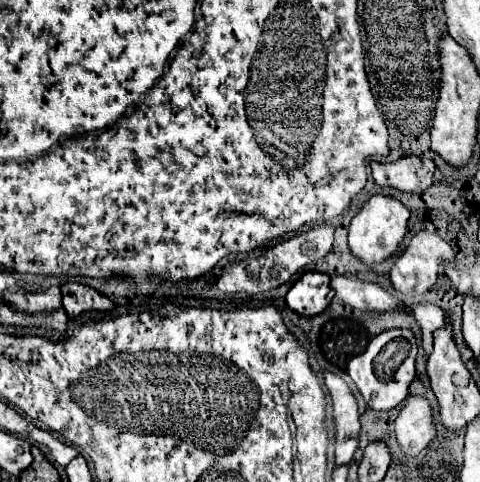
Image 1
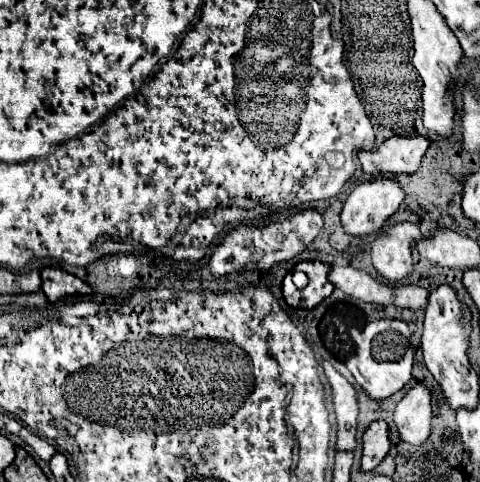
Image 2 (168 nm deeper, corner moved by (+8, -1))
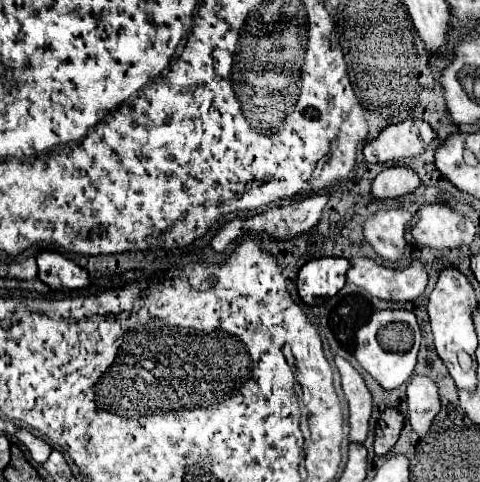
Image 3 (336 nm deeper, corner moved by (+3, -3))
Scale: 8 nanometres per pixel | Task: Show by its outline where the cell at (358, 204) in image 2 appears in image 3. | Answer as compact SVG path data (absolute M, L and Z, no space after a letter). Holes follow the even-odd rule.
M387 168L371 184L371 200L399 200L419 188L419 176L409 168Z

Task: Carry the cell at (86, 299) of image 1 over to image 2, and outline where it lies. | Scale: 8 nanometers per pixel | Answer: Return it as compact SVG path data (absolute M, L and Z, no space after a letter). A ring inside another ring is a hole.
M44 268L40 276L42 276L42 290L50 302L56 302L72 294L82 294L82 296L92 294L92 288L84 280L68 274L62 268Z

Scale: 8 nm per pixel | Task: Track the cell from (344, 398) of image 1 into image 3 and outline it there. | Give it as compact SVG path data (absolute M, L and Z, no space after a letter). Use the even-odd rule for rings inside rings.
M335 356L337 370L341 374L341 386L343 394L349 404L349 442L363 444L367 432L369 432L369 416L371 416L371 394L361 378L361 374L341 356Z

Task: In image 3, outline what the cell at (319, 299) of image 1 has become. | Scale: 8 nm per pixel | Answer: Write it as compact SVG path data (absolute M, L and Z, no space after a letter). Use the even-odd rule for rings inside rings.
M317 258L307 262L297 274L299 298L313 306L335 296L345 286L345 272L349 260L345 258Z

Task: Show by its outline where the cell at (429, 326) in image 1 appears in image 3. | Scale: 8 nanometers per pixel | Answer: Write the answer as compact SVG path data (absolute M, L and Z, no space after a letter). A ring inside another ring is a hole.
M353 258L347 280L361 286L369 294L391 302L413 302L427 286L427 272L419 260L407 268L385 268L369 258Z

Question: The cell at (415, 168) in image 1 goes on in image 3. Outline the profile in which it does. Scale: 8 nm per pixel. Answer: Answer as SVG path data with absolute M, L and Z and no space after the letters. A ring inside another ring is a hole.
M405 120L387 126L363 148L363 154L369 164L395 164L423 154L435 138L437 134L427 122Z

